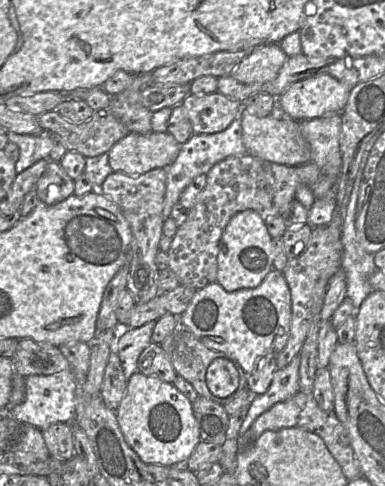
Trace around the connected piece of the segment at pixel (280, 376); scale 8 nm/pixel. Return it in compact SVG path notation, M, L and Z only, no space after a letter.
M300 353L282 369L277 369L273 375L272 382L264 394L253 395L250 408L245 417L239 435L243 436L251 427L253 422L274 404L288 400L299 391L299 368Z

